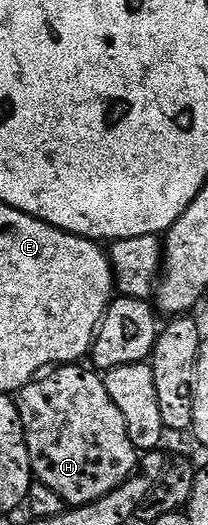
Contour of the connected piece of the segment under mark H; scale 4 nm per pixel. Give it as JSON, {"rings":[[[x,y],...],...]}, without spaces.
{"rings":[[[78,364],[66,366],[64,381],[32,380],[30,385],[17,394],[19,416],[23,418],[23,434],[27,440],[27,450],[31,452],[31,468],[34,476],[68,505],[94,506],[104,497],[112,496],[118,485],[127,481],[127,476],[140,464],[141,457],[125,423],[125,415],[117,411],[117,403],[109,399],[100,374],[79,369]]]}

